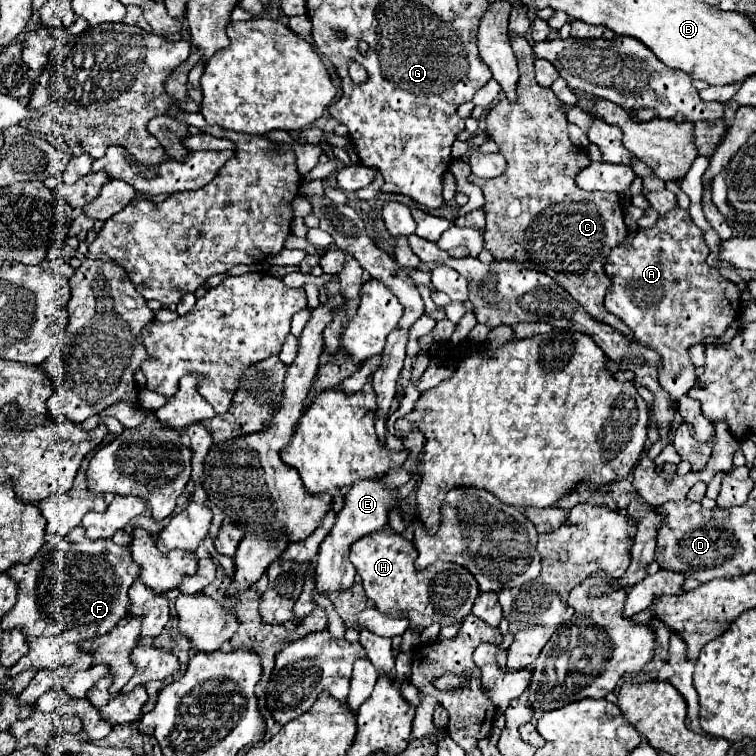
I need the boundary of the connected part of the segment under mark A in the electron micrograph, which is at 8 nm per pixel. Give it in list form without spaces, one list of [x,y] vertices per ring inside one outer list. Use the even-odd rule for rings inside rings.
[[[680,209],[662,215],[656,221],[656,225],[648,231],[638,229],[628,247],[626,241],[622,241],[618,247],[610,251],[604,265],[604,271],[610,275],[612,281],[604,299],[606,309],[612,315],[620,317],[620,321],[624,321],[632,329],[634,341],[654,347],[660,353],[662,357],[660,385],[664,385],[664,389],[670,393],[674,403],[684,393],[688,393],[696,381],[694,365],[688,357],[688,347],[702,341],[704,337],[722,337],[726,329],[736,321],[736,315],[740,315],[742,289],[736,283],[724,279],[718,269],[710,267],[706,263],[706,257],[708,257],[708,247],[702,239],[702,231],[692,223],[688,211]]]

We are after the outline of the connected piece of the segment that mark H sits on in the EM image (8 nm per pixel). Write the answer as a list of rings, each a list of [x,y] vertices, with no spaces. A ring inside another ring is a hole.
[[[382,529],[358,539],[350,547],[350,561],[362,577],[368,599],[384,613],[406,615],[414,629],[424,629],[430,623],[446,627],[462,621],[472,611],[474,599],[480,593],[476,579],[462,565],[436,561],[424,571],[416,571],[414,545],[392,529]]]

